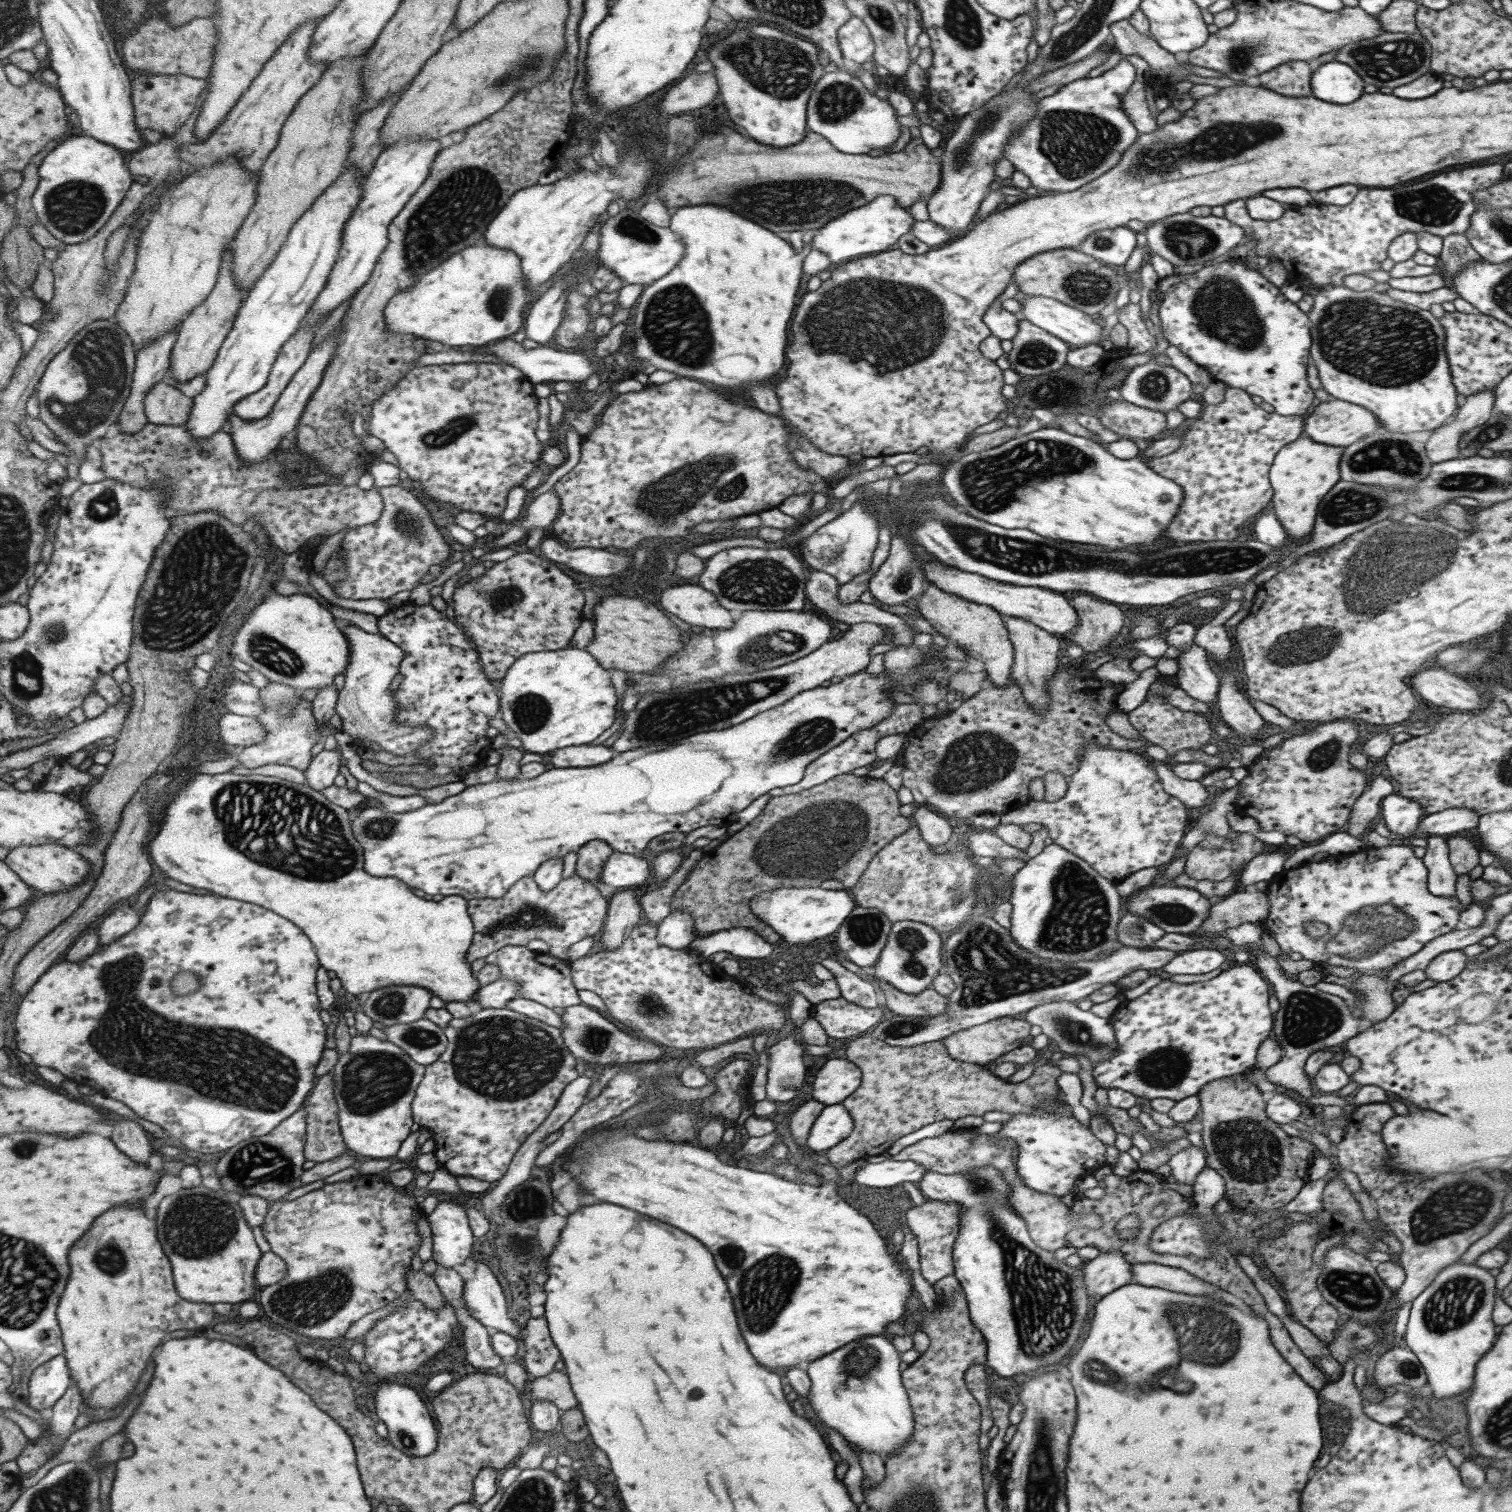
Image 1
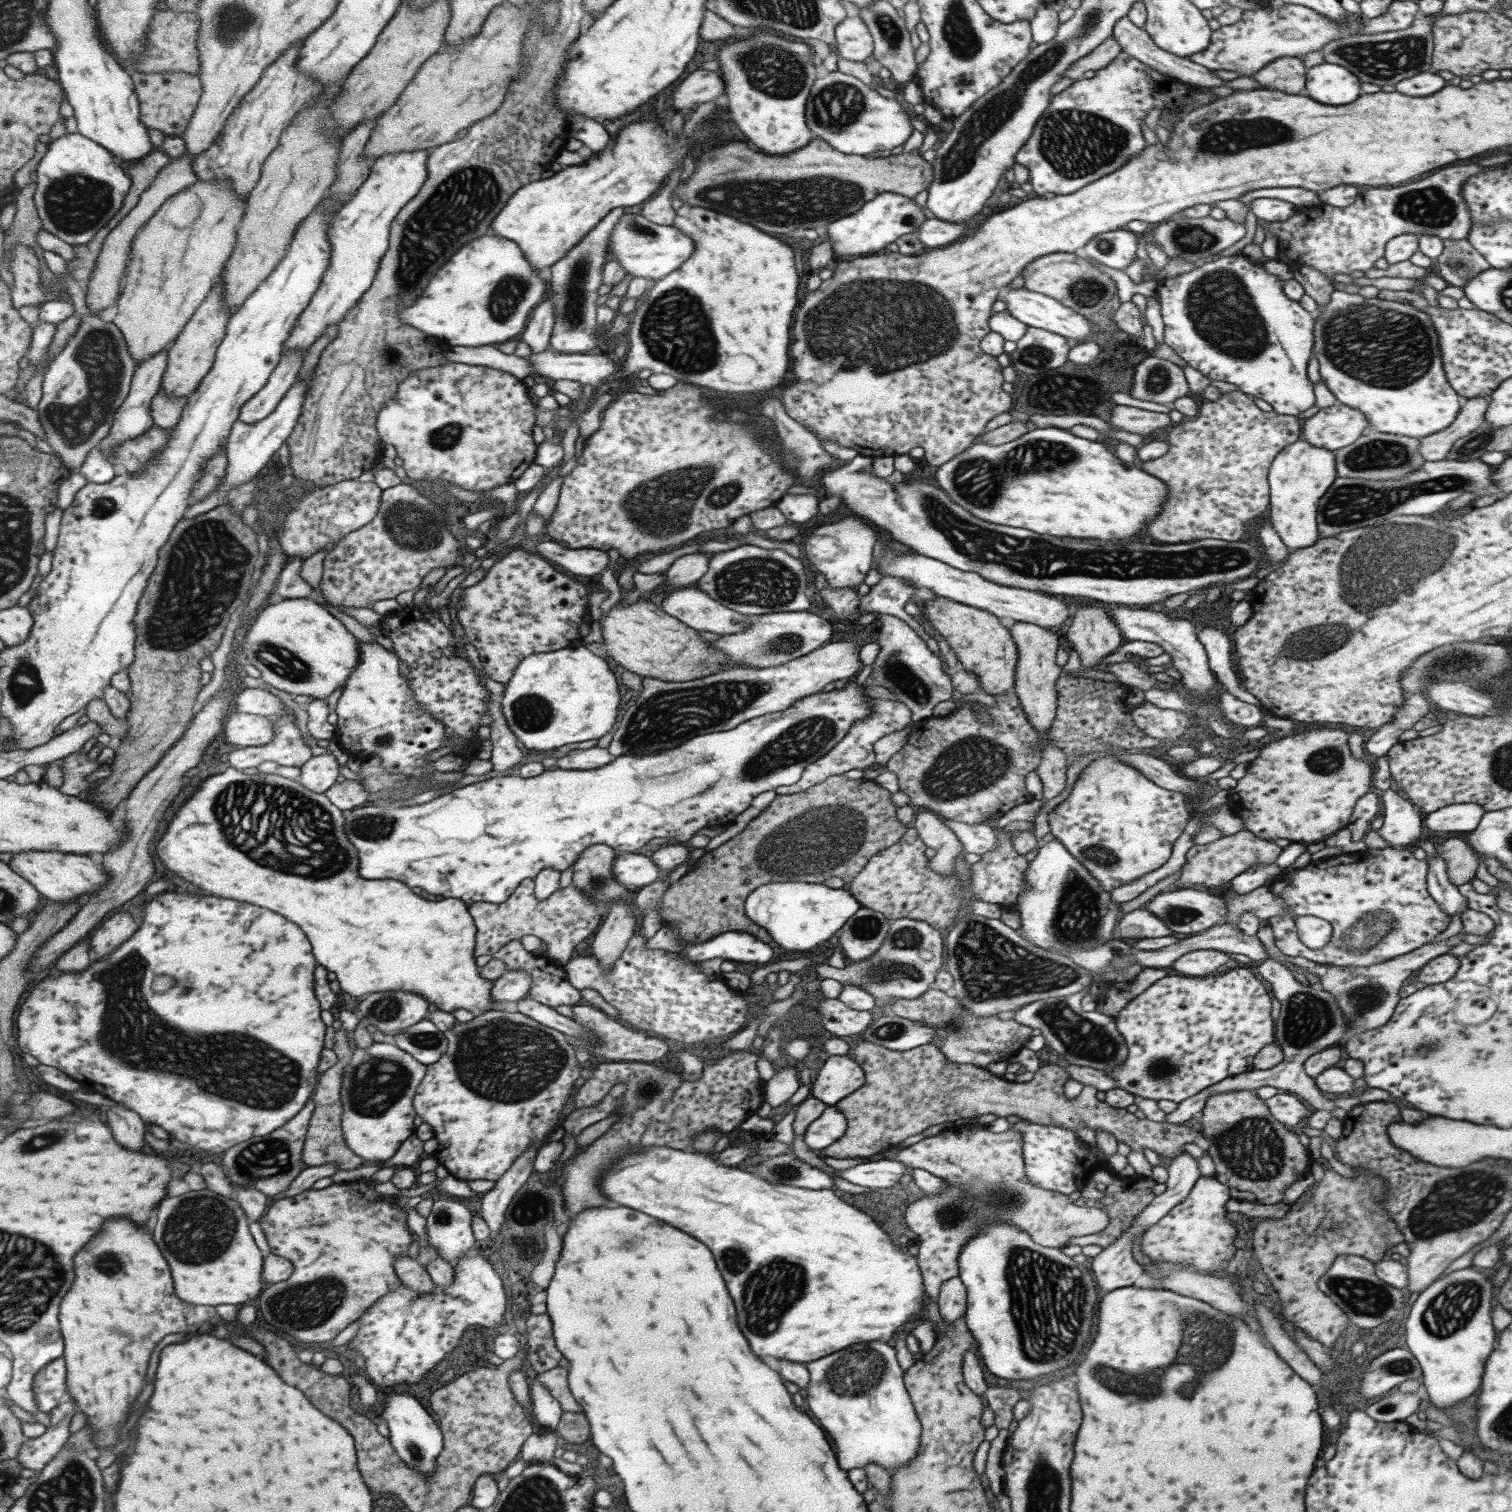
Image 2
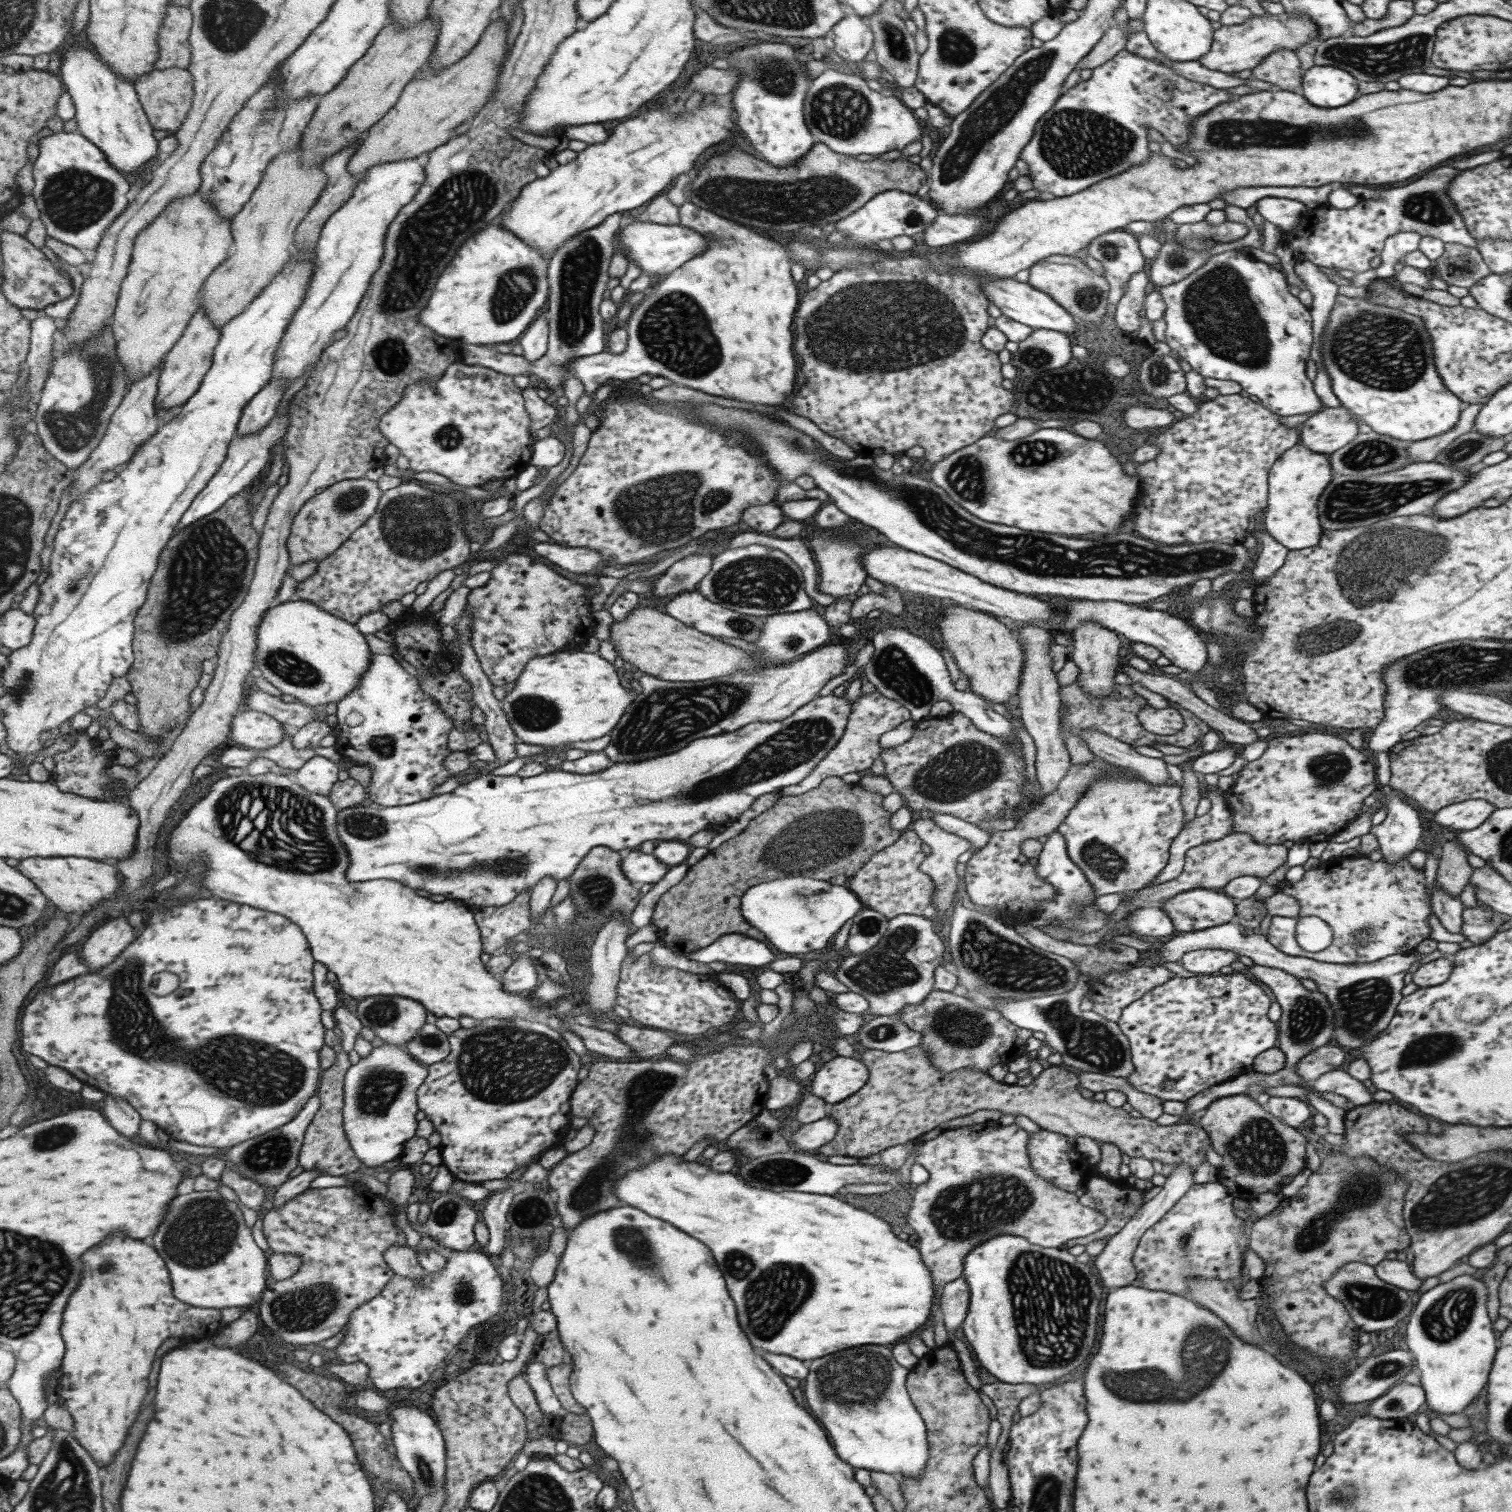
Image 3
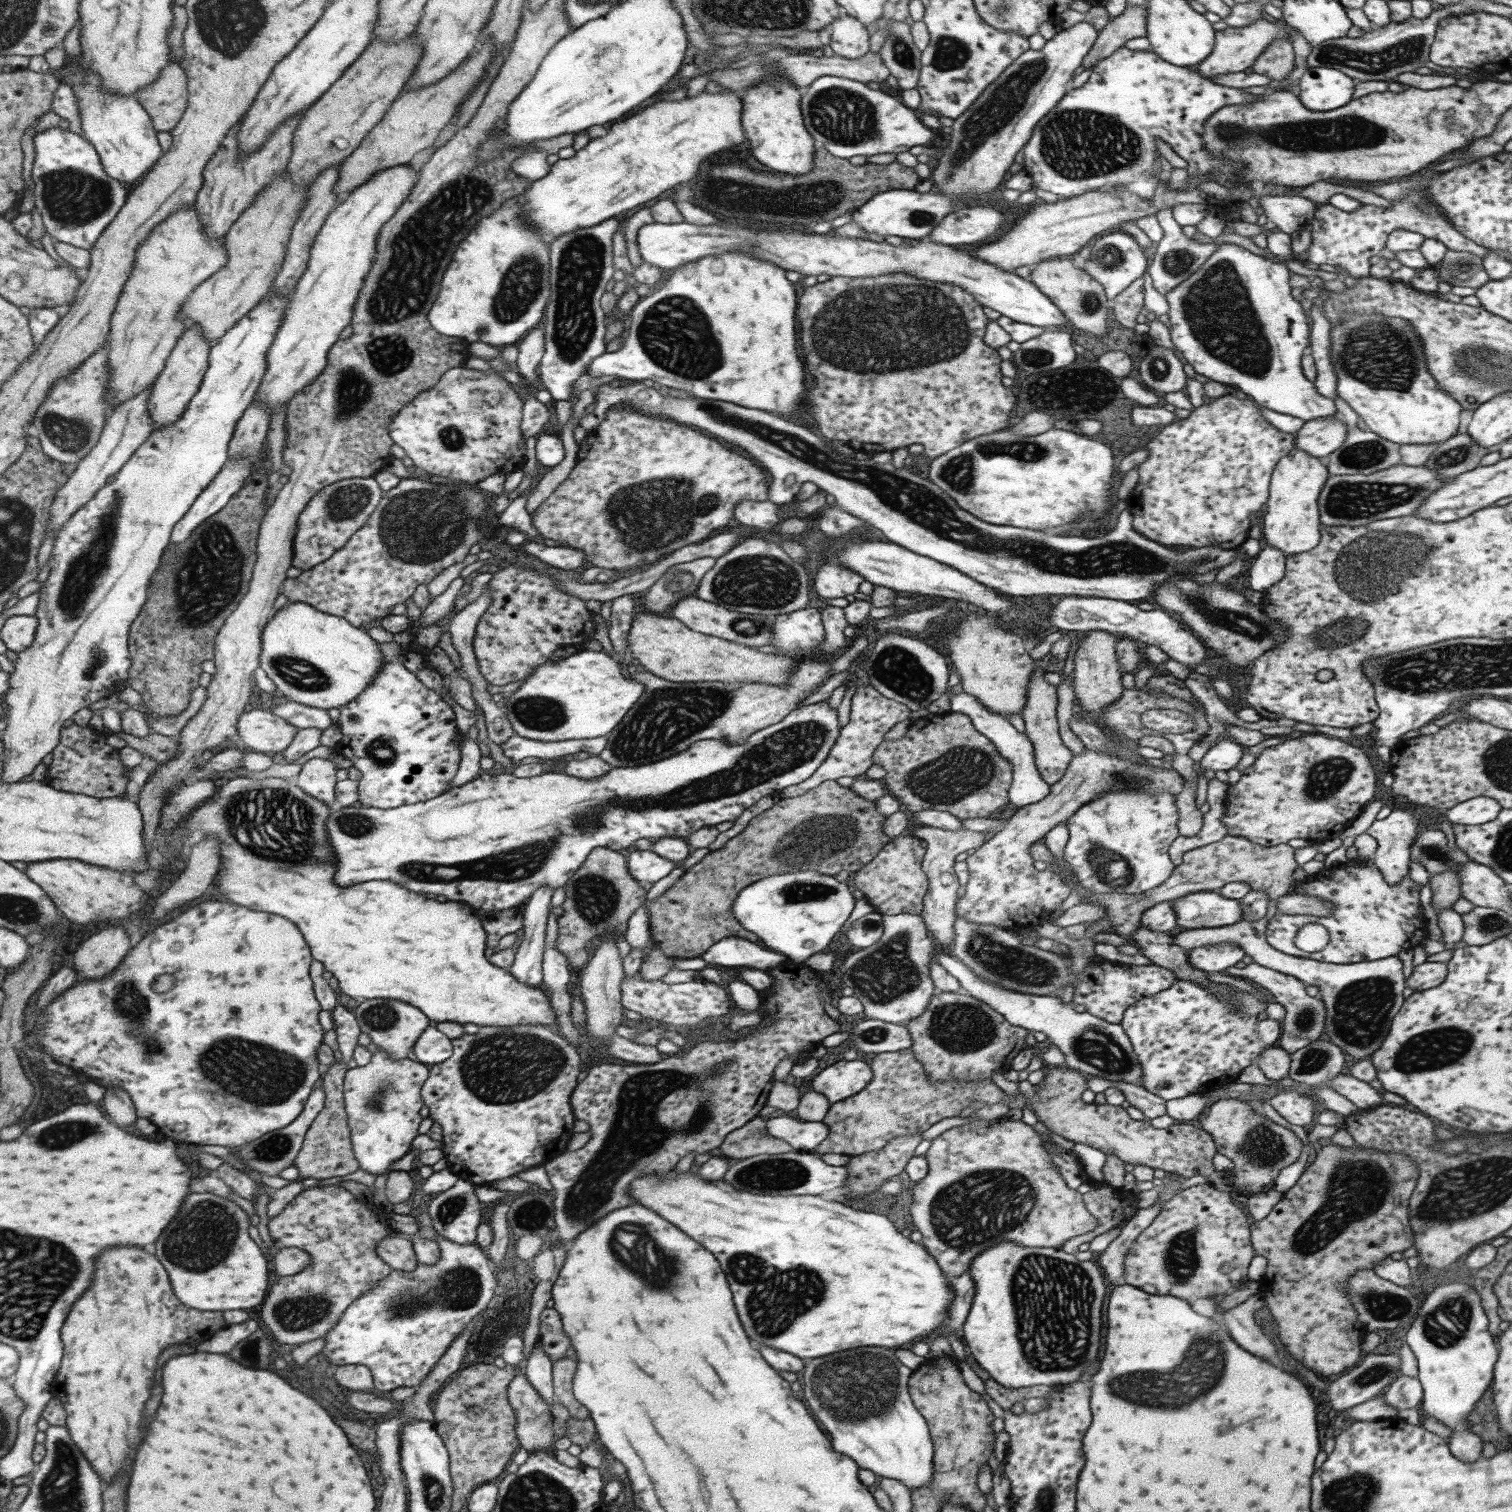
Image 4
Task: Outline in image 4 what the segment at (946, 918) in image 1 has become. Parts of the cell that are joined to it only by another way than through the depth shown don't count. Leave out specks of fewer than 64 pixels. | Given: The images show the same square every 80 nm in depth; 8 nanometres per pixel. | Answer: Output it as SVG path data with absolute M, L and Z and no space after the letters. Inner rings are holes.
M914 835L893 837L877 855L860 870L855 872L853 886L859 890L874 909L883 915L921 913L923 897L927 891L927 879L921 871L924 849L919 846L920 839Z

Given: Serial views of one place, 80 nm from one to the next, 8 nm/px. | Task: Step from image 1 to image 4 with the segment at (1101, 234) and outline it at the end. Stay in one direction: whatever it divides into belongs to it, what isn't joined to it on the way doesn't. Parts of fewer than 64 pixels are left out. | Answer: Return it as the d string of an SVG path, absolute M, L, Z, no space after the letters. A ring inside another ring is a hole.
M1112 232L1103 235L1099 243L1094 244L1092 254L1087 261L1077 260L1077 264L1085 273L1089 274L1104 288L1109 302L1117 296L1130 282L1141 277L1147 266L1147 258L1143 255L1140 246L1124 232Z

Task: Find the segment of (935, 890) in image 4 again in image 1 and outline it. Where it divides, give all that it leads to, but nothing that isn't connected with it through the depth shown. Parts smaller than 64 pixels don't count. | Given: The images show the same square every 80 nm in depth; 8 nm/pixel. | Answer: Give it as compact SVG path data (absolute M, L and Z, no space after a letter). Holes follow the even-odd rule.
M925 805L917 808L912 815L921 838L929 846L935 847L945 844L951 833L957 829L949 819Z

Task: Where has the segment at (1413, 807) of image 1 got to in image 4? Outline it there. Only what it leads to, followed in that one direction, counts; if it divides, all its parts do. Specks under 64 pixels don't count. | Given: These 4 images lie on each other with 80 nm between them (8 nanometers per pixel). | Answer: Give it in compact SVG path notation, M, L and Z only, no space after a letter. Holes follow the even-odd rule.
M1401 807L1390 810L1387 817L1381 820L1374 820L1365 834L1372 836L1376 840L1376 850L1373 852L1373 866L1379 869L1385 884L1395 886L1403 882L1403 876L1408 876L1409 872L1409 845L1418 835L1420 830L1419 822L1415 816Z

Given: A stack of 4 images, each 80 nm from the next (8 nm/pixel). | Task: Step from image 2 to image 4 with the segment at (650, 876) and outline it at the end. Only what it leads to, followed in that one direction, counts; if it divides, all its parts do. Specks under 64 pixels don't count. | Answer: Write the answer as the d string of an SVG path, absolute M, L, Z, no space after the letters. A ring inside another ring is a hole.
M636 850L624 853L627 862L627 873L637 883L655 883L665 878L677 864L661 858L650 850Z

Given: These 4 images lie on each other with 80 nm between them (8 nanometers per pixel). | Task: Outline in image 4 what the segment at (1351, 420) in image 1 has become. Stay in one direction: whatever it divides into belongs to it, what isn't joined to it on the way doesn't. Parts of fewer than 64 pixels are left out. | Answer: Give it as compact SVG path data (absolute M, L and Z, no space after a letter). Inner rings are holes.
M1338 414L1305 421L1300 427L1294 434L1294 447L1323 461L1347 437L1347 426Z

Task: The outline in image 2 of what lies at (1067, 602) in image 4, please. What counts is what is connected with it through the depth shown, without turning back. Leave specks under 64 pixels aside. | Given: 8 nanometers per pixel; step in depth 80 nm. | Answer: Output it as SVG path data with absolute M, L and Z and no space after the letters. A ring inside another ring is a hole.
M1109 605L1108 615L1118 626L1120 633L1127 641L1141 640L1158 645L1163 649L1163 653L1170 656L1170 660L1174 668L1180 674L1178 684L1192 694L1207 694L1216 684L1214 674L1209 670L1208 658L1205 650L1195 633L1195 626L1187 620L1177 620L1167 618L1167 614L1161 612L1151 612L1151 610L1143 610L1143 608L1127 607L1125 605Z

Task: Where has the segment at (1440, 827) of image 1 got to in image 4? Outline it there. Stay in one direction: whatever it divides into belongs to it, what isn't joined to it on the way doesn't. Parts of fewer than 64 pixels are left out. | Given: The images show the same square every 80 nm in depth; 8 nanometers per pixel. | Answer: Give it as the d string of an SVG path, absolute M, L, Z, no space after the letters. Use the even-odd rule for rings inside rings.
M1481 796L1459 802L1446 809L1444 817L1453 825L1475 826L1494 819L1501 809L1499 803L1493 798Z

